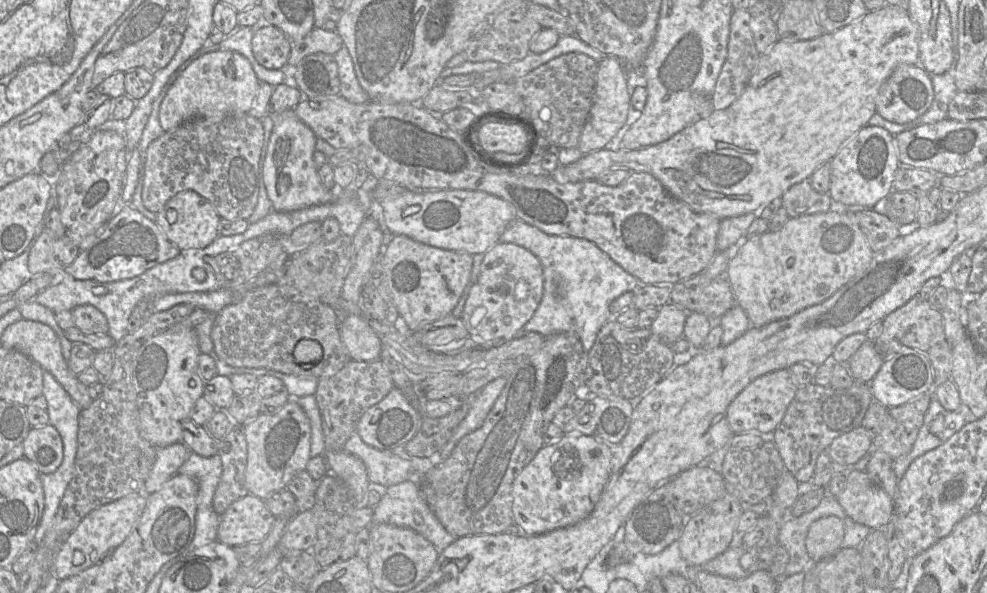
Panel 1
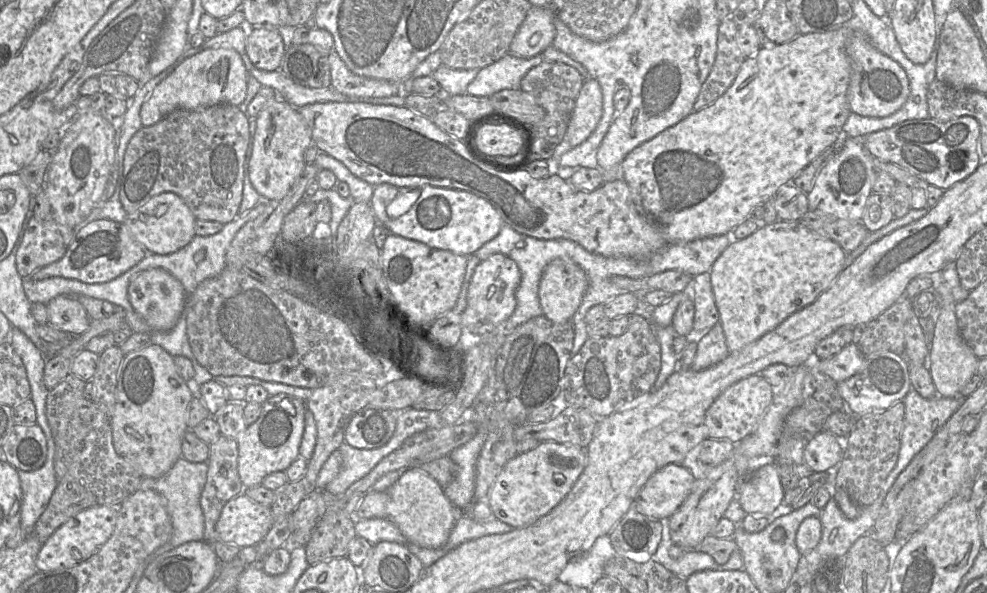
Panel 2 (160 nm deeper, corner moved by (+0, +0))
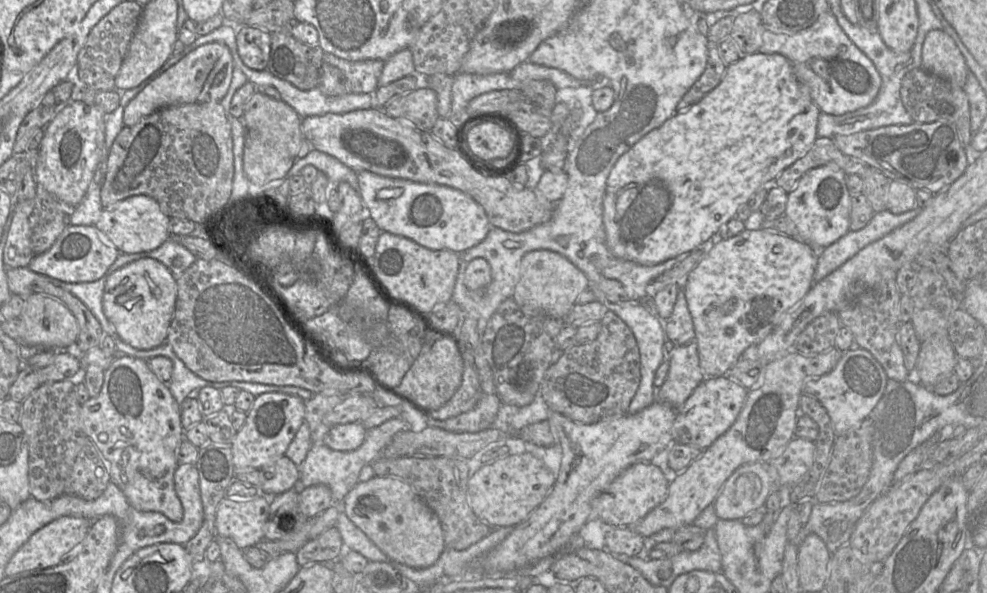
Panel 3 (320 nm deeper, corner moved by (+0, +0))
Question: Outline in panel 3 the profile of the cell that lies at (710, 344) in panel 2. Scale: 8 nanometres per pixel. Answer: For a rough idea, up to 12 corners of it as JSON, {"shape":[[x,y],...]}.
{"shape":[[696,342],[675,347],[656,400],[679,408],[706,379]]}

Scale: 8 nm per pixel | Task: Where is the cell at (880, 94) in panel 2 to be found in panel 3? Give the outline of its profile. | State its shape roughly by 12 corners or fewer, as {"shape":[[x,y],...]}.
{"shape":[[830,12],[794,34],[765,30],[822,113],[875,100],[882,80]]}

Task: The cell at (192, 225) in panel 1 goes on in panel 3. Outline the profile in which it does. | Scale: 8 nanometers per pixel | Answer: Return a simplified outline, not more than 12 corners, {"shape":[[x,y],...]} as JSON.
{"shape":[[135,195],[103,209],[95,227],[120,253],[170,239],[156,200]]}

